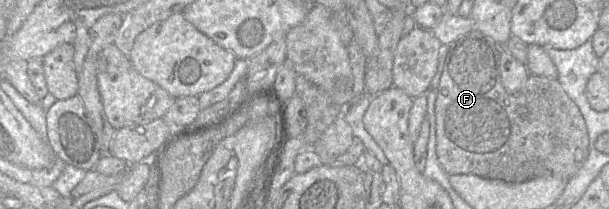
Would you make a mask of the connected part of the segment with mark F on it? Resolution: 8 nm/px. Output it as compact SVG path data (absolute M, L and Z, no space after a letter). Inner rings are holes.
M477 30L461 35L447 46L446 58L443 65L437 97L435 100L436 123L436 154L442 169L448 174L474 174L483 178L503 180L508 183L521 183L539 177L561 177L570 179L583 166L589 155L589 135L584 117L576 105L562 88L558 80L542 76L530 75L524 87L515 94L508 93L501 81L500 54L506 50L491 38Z

